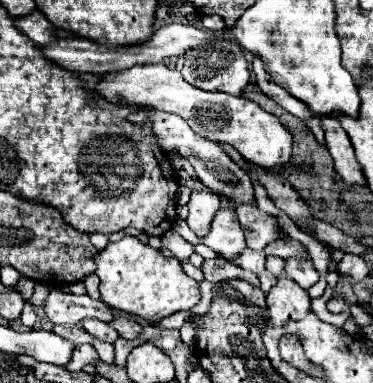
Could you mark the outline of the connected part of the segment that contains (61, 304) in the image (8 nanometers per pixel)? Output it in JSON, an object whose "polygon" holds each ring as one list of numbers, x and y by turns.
{"polygon":[[58,288,50,290,44,302,44,314,54,324,78,324,84,318,110,322,114,318,114,312,102,300,92,300,88,294,64,294]]}

